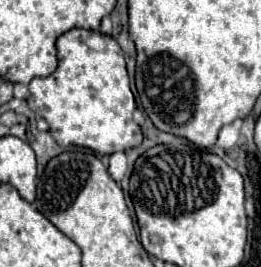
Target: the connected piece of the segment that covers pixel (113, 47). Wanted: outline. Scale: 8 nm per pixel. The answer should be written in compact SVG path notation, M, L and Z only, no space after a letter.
M70 29L60 35L56 41L58 49L58 69L48 77L32 79L28 85L30 92L29 107L36 105L36 111L50 125L50 133L58 145L80 145L92 149L96 155L110 155L114 151L128 151L142 143L140 127L134 123L132 113L136 109L134 95L130 89L130 79L124 63L124 55L120 45L97 31L86 29Z

